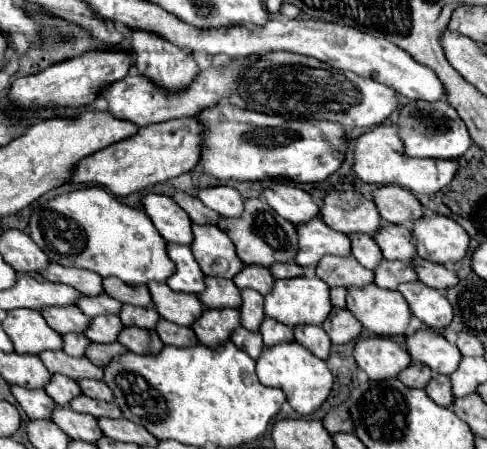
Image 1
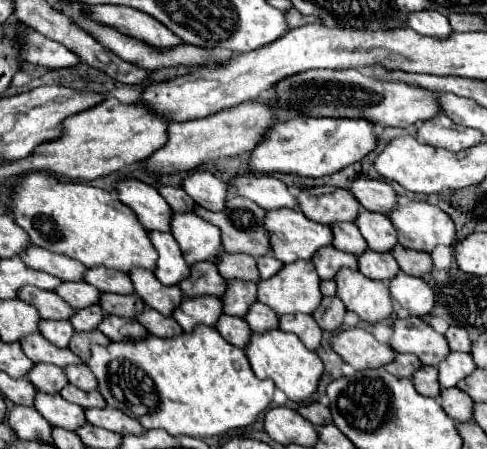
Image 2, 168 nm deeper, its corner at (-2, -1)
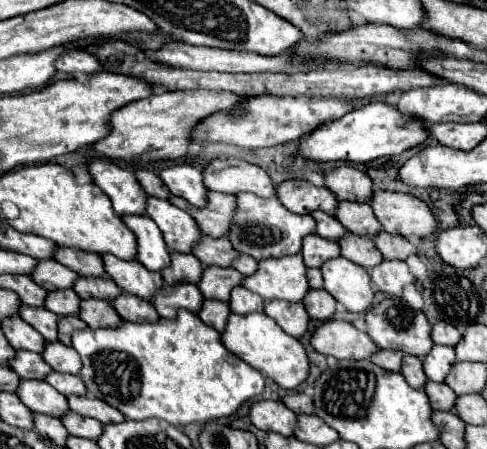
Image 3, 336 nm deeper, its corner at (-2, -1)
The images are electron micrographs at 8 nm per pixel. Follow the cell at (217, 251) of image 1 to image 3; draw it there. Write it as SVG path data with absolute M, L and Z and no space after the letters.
M148 196L146 214L158 224L164 234L164 242L170 252L190 254L192 248L202 240L202 232L190 214L176 208L168 200Z

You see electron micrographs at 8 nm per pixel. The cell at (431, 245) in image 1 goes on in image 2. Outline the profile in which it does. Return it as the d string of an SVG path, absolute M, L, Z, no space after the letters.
M428 202L398 204L388 212L388 218L398 232L398 242L406 248L430 252L438 244L454 244L454 222L446 212Z

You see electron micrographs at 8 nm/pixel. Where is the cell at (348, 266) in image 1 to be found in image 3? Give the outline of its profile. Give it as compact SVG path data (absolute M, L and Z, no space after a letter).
M310 234L304 238L302 256L304 256L304 264L308 268L320 268L322 262L340 256L340 246L336 242L330 242L330 240L318 236L318 234Z

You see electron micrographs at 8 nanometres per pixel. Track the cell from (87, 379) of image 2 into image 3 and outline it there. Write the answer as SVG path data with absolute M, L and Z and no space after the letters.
M46 342L42 358L52 366L56 372L66 372L66 374L80 374L82 370L82 360L78 358L78 352L70 346L62 346L62 342Z

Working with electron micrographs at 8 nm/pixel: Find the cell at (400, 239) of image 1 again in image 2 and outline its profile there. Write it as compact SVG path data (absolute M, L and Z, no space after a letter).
M358 210L358 218L354 220L360 234L366 238L368 248L376 252L390 252L392 246L398 244L396 230L386 214Z

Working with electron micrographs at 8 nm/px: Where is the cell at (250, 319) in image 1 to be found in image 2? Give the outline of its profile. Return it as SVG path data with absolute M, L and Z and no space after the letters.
M226 280L226 292L222 294L224 314L244 316L250 302L256 302L256 282L248 280Z

